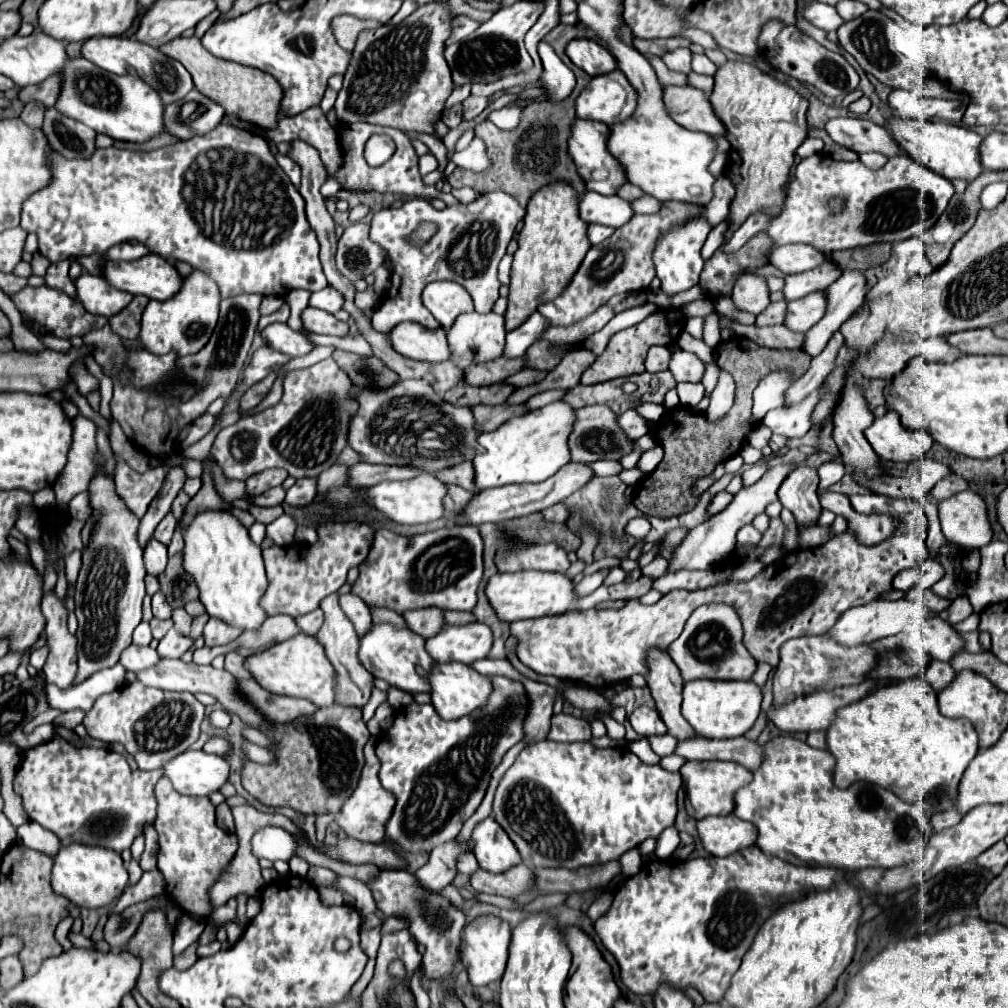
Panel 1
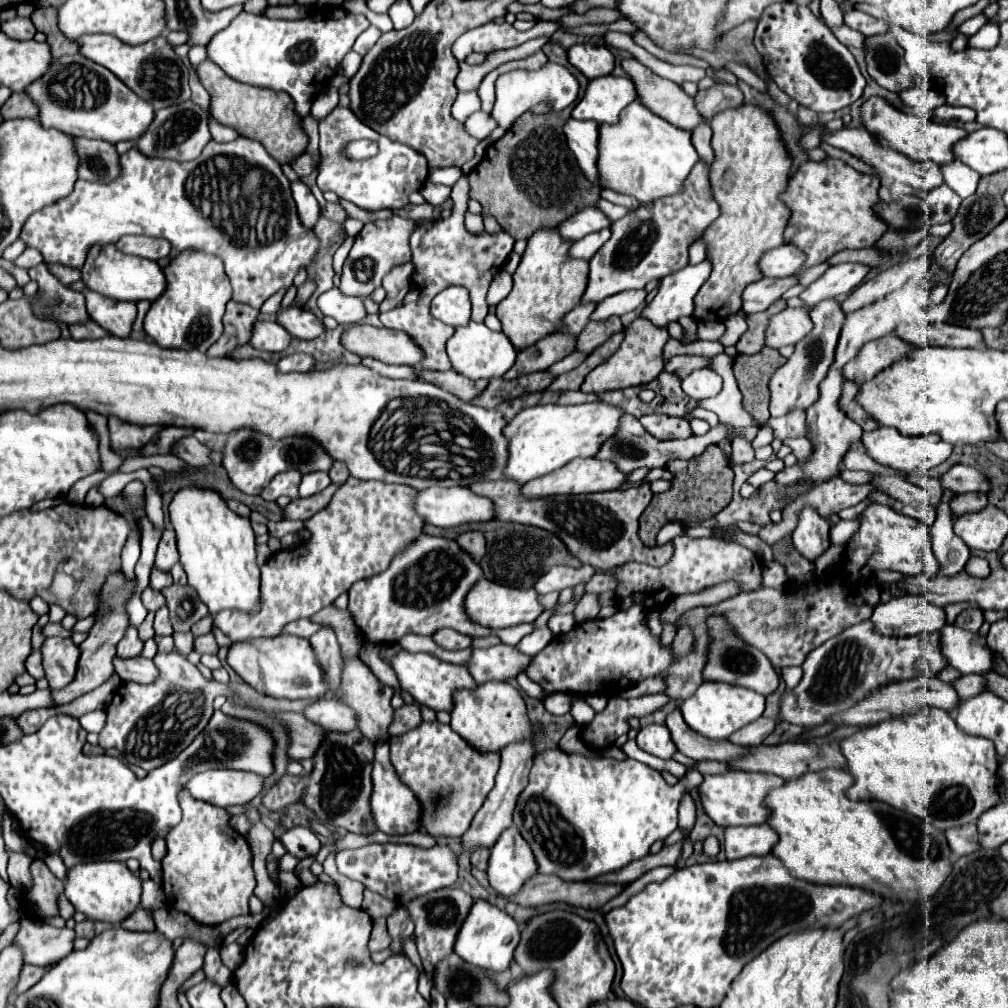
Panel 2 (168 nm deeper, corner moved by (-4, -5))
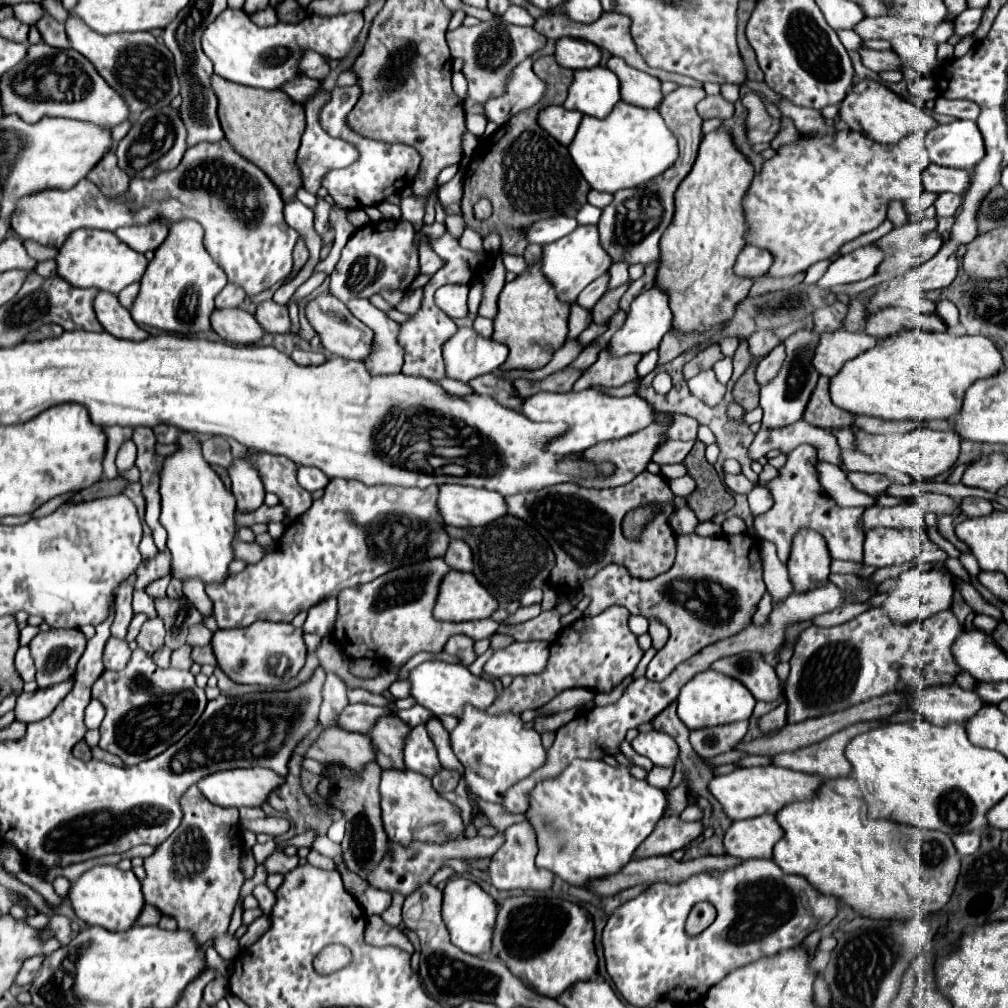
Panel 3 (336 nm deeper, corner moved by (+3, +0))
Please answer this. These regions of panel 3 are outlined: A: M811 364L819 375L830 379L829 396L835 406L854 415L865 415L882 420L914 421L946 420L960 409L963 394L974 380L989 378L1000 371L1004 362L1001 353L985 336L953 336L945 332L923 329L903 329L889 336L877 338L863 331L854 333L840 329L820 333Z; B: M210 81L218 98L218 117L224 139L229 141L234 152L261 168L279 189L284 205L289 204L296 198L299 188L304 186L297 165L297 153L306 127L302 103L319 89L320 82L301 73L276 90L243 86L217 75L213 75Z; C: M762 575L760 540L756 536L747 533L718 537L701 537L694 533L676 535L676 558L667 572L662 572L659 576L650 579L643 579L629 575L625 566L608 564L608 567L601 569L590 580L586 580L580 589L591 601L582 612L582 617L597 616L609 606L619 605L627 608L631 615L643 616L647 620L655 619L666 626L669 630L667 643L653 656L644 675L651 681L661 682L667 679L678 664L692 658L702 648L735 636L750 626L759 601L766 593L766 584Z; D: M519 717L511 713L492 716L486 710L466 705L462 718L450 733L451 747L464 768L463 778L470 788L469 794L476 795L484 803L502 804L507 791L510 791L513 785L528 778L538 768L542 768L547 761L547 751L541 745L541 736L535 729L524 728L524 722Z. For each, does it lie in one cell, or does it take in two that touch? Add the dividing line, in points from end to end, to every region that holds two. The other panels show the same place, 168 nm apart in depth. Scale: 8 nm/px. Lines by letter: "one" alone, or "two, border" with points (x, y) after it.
A: two, border (877, 344), (854, 355), (829, 378)
B: two, border (278, 89), (281, 89), (292, 99), (301, 103)
C: one
D: one

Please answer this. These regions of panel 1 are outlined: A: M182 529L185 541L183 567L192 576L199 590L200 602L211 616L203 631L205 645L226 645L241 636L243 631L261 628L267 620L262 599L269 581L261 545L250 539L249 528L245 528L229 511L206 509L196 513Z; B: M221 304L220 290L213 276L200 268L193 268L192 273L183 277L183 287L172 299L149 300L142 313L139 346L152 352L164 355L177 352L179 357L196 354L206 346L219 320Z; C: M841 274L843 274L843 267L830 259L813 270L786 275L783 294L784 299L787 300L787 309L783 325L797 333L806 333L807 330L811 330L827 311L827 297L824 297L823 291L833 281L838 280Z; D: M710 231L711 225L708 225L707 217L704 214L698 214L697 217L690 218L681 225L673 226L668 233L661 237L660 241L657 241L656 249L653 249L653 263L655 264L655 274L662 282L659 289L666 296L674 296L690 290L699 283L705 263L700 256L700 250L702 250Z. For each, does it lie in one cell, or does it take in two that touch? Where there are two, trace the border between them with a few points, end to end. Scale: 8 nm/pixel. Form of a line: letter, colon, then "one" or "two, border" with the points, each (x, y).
A: two, border (211, 617), (239, 627), (242, 631)
B: one
C: two, border (822, 291), (813, 291), (787, 302)
D: one

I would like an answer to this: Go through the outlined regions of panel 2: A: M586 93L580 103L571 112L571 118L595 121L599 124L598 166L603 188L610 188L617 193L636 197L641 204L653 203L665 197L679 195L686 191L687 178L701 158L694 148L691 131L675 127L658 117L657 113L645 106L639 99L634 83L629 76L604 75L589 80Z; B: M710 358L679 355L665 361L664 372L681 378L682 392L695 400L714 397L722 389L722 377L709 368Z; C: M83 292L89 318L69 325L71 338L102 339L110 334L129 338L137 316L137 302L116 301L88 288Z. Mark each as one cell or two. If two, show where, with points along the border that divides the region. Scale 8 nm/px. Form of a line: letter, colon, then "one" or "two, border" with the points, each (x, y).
A: two, border (637, 94), (619, 113), (616, 123), (599, 124)
B: two, border (708, 366), (694, 368), (681, 378)
C: two, border (88, 318), (95, 320), (110, 333)

